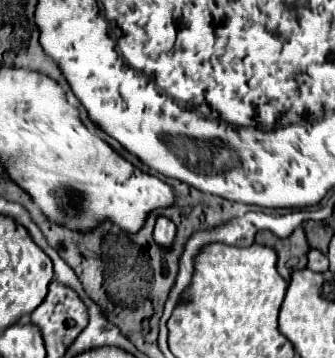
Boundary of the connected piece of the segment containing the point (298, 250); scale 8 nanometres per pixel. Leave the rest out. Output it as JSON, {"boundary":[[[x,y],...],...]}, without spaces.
{"boundary":[[[301,227],[297,231],[293,231],[293,235],[287,237],[287,239],[279,239],[269,231],[261,231],[255,237],[255,243],[275,249],[275,253],[277,253],[277,271],[281,273],[281,277],[285,281],[291,279],[291,273],[307,267],[309,245],[307,245],[307,239],[305,239],[305,233],[303,233]]]}

